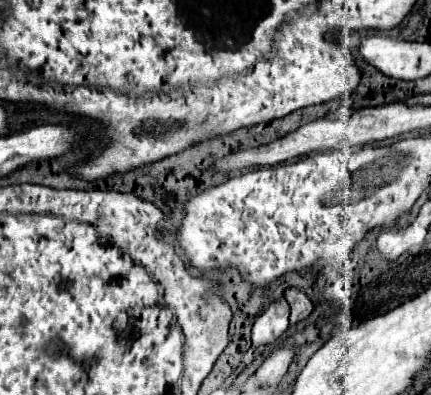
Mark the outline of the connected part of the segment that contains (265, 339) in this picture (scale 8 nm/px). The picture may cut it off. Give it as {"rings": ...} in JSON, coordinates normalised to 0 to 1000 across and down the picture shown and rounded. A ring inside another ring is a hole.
{"rings":[[[664,757],[626,767],[626,777],[594,808],[585,828],[585,878],[631,873],[668,833],[673,777]]]}

